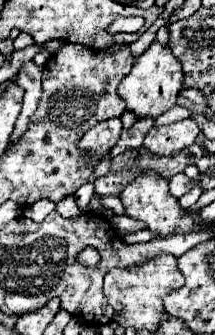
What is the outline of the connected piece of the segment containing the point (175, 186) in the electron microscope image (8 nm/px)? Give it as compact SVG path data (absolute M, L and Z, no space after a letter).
M178 173L176 177L170 179L170 193L172 193L176 199L182 197L190 187L192 187L192 183L188 181L188 177L186 177L184 173Z

